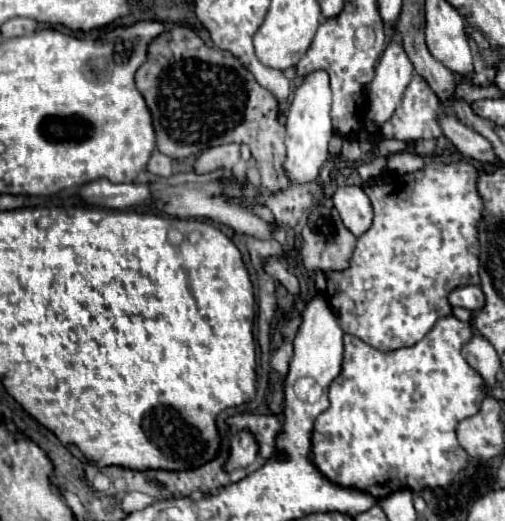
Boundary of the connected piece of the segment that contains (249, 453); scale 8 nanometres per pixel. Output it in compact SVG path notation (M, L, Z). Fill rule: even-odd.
M238 432L236 436L232 436L230 454L224 464L224 470L226 472L244 470L256 460L256 456L258 456L258 444L256 444L254 436L250 432Z

